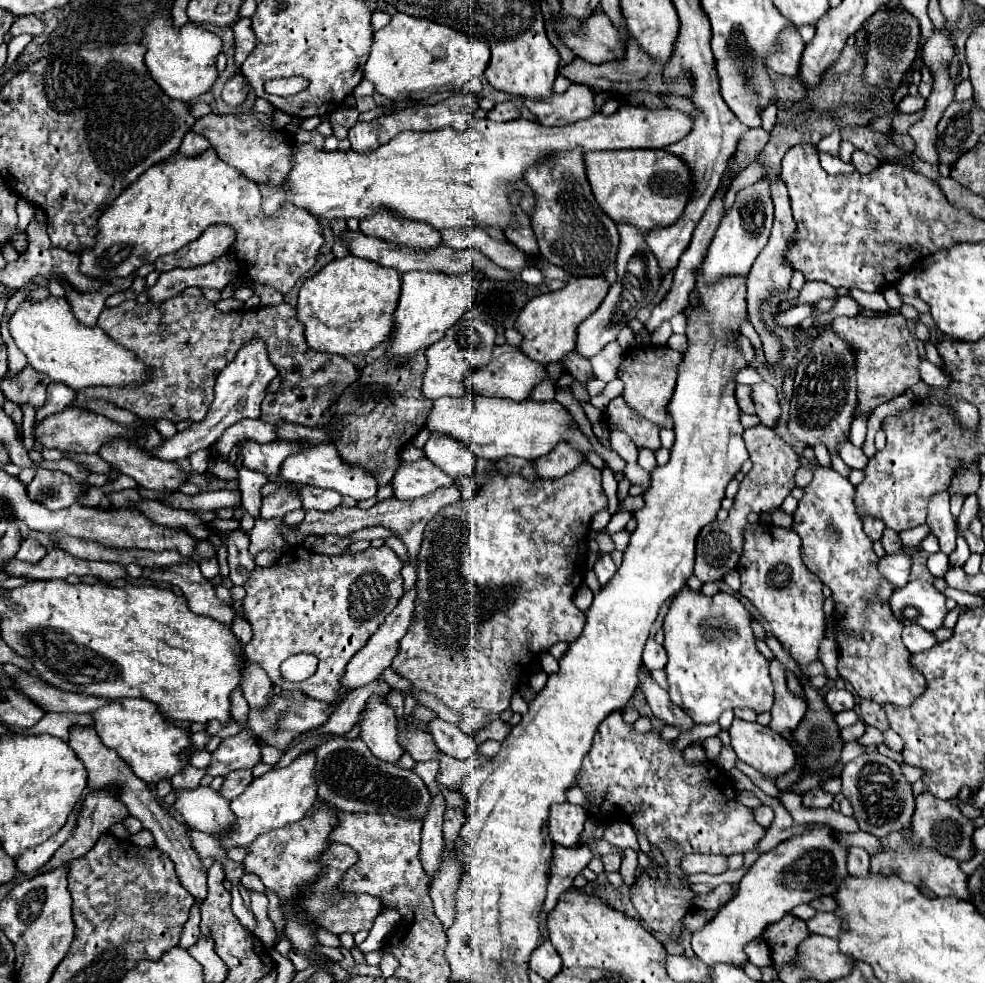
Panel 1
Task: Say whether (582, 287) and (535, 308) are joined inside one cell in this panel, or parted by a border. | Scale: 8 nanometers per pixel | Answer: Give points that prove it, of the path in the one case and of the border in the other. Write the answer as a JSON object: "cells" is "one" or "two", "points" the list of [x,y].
{"cells":"one","points":[[562,297]]}

